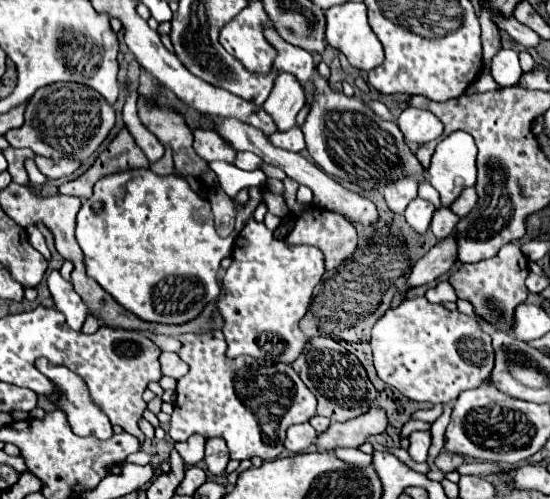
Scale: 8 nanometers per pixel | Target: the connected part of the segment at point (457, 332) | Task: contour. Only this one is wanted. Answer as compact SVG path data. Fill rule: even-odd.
M426 297L406 299L398 307L388 309L376 321L370 345L374 351L374 367L378 371L378 377L414 401L454 401L462 391L482 385L484 379L490 377L490 371L494 367L494 349L490 337L480 331L478 323L460 311L448 311L442 305L432 305L426 301Z

